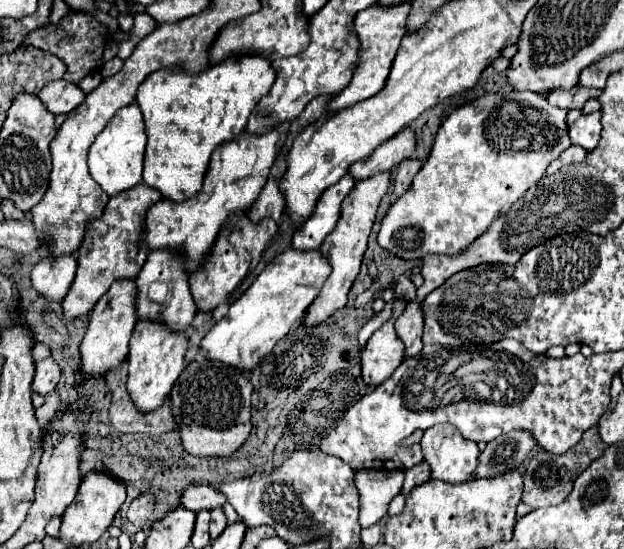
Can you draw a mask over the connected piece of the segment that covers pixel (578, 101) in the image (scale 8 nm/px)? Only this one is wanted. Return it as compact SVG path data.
M578 85L572 89L554 89L546 97L552 105L564 107L570 111L570 109L582 109L588 99L598 99L600 93L602 93L600 89L586 89L586 87Z

